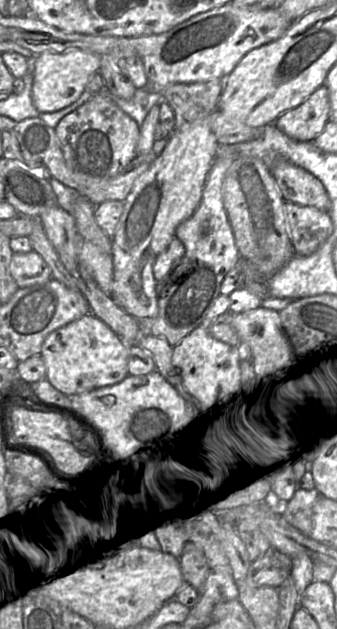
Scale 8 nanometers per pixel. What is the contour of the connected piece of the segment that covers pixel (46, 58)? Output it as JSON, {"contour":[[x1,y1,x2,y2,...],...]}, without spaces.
{"contour":[[69,49,64,52,43,52,35,55,35,66,31,98,38,112,55,112,76,101,90,77,99,72,100,55,80,49]]}

